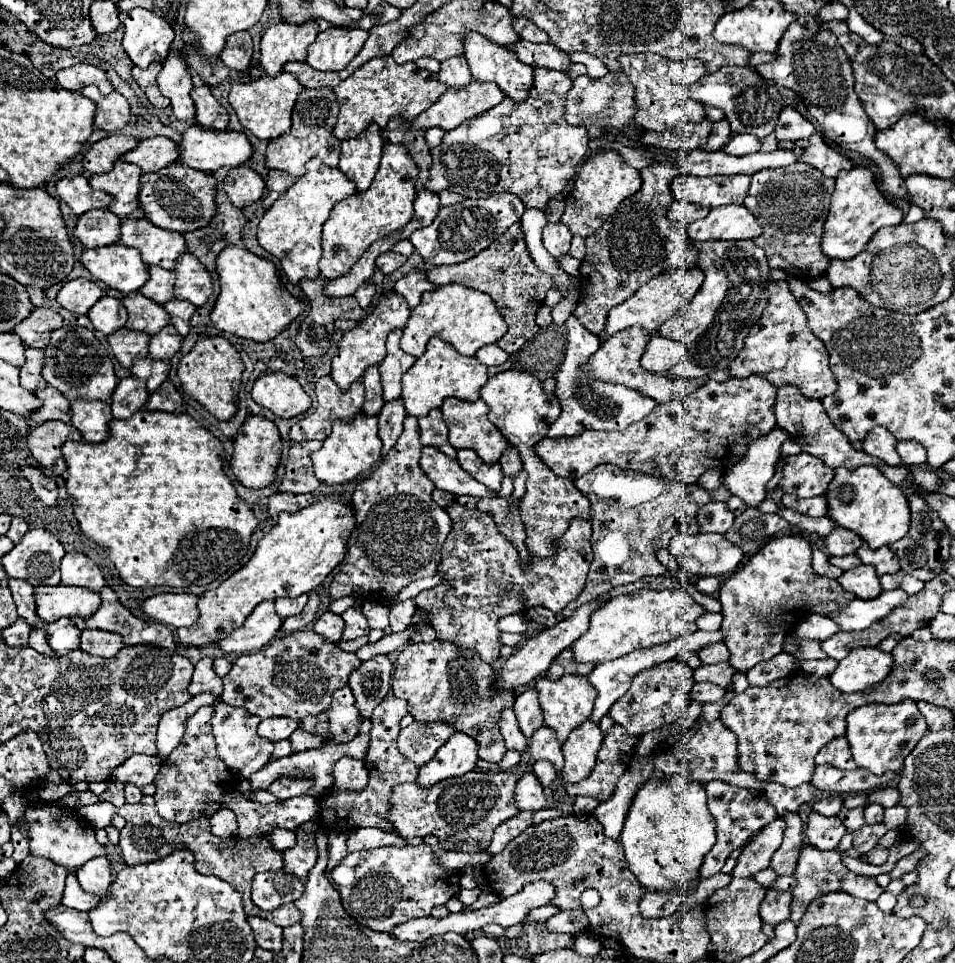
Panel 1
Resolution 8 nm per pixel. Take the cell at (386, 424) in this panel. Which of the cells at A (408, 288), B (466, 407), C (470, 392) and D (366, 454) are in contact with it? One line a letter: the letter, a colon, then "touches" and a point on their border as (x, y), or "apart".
A: apart
B: apart
C: touches (404, 406)
D: touches (378, 437)

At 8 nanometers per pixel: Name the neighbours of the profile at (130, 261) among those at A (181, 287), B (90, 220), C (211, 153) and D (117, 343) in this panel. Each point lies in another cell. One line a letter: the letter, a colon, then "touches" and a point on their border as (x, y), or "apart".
A: apart
B: touches (101, 246)
C: apart
D: apart

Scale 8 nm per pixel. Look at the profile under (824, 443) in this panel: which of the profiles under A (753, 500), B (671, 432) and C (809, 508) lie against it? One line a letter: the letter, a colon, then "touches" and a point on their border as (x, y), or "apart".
A: touches (783, 430)
B: touches (774, 407)
C: apart

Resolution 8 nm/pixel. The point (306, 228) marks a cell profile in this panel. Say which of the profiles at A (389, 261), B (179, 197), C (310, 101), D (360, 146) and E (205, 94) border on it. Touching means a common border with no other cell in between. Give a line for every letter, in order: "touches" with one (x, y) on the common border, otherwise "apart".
A: apart
B: apart
C: touches (320, 160)
D: touches (347, 178)
E: apart

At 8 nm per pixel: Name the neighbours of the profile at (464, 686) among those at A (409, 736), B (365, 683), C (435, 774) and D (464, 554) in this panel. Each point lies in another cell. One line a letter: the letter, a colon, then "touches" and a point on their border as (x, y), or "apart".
A: touches (438, 720)
B: touches (390, 679)
C: touches (472, 738)
D: touches (467, 649)

